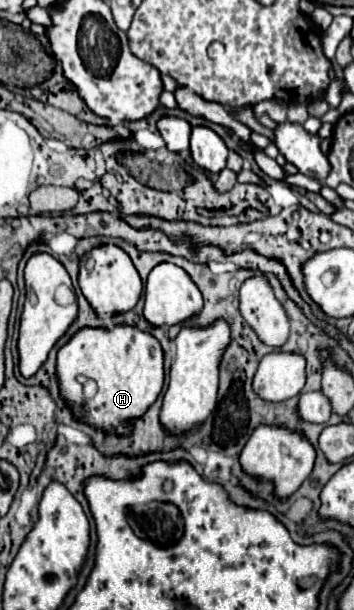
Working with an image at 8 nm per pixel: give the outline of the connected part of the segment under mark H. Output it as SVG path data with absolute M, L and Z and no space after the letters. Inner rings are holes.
M116 326L112 330L82 328L58 350L56 374L60 398L76 418L76 412L82 406L82 384L78 382L78 376L92 378L98 384L98 392L90 400L90 426L110 436L130 436L134 430L132 422L142 418L162 392L162 360L160 342L146 332L140 332L136 326Z

